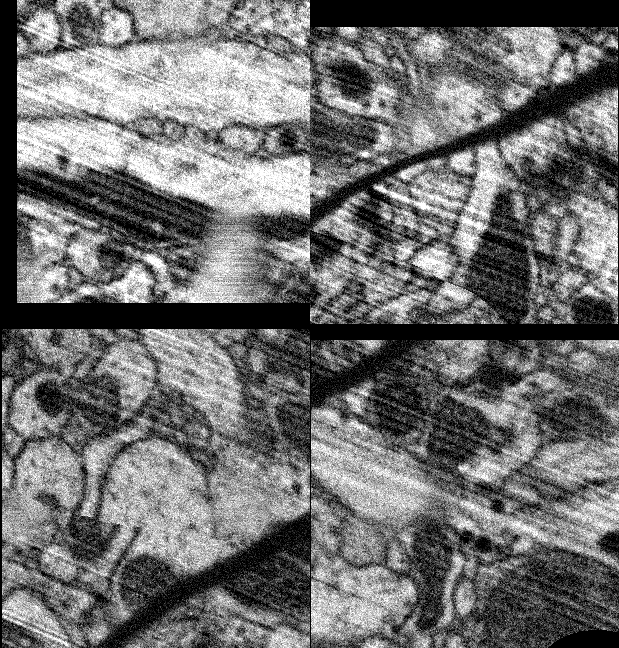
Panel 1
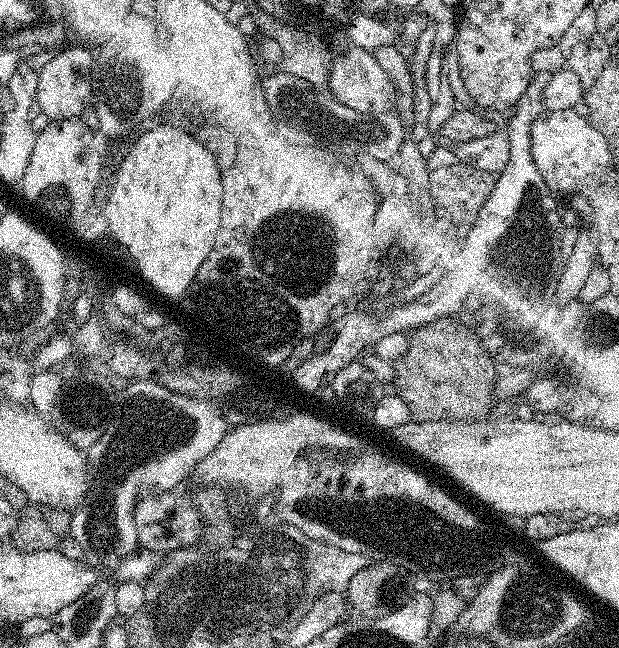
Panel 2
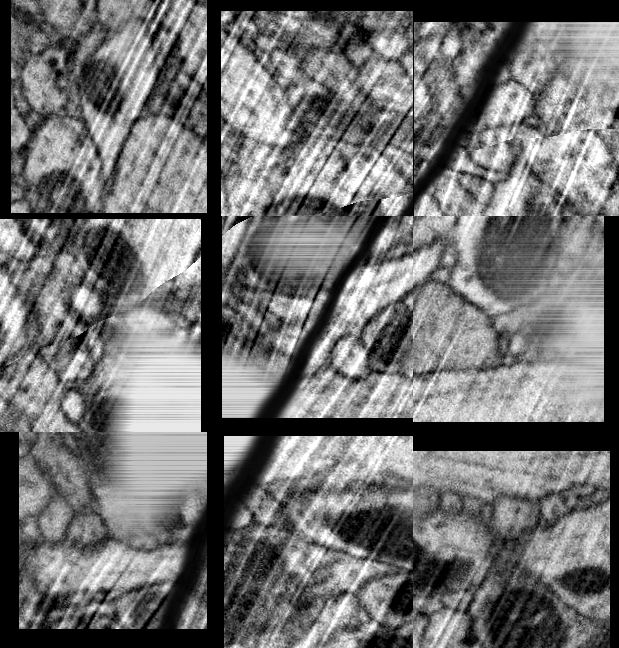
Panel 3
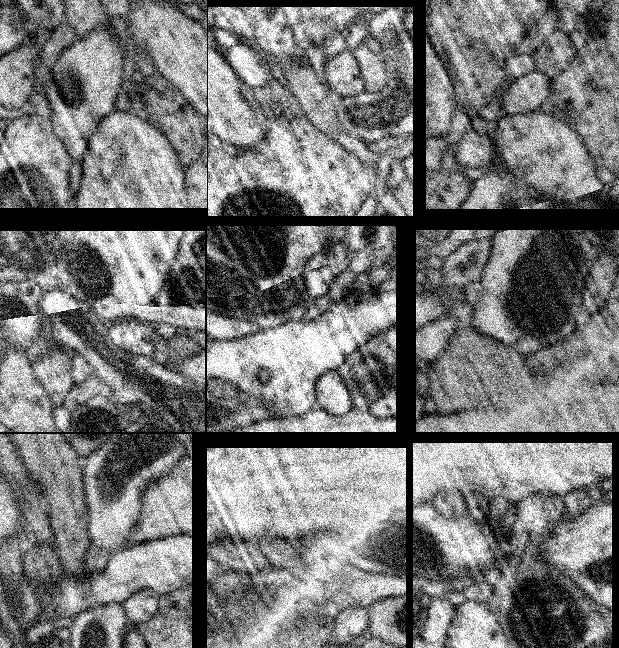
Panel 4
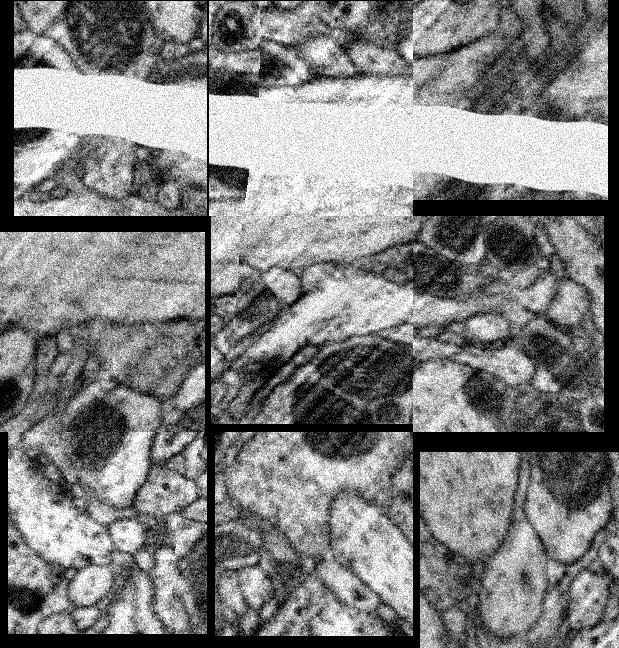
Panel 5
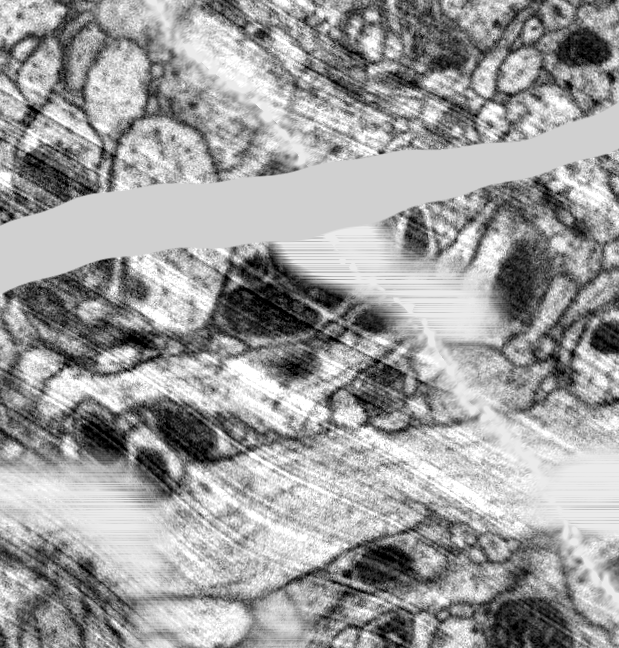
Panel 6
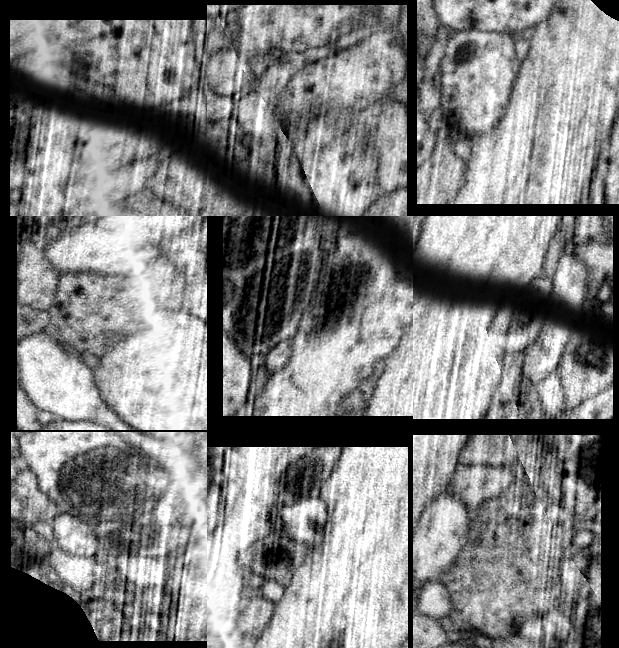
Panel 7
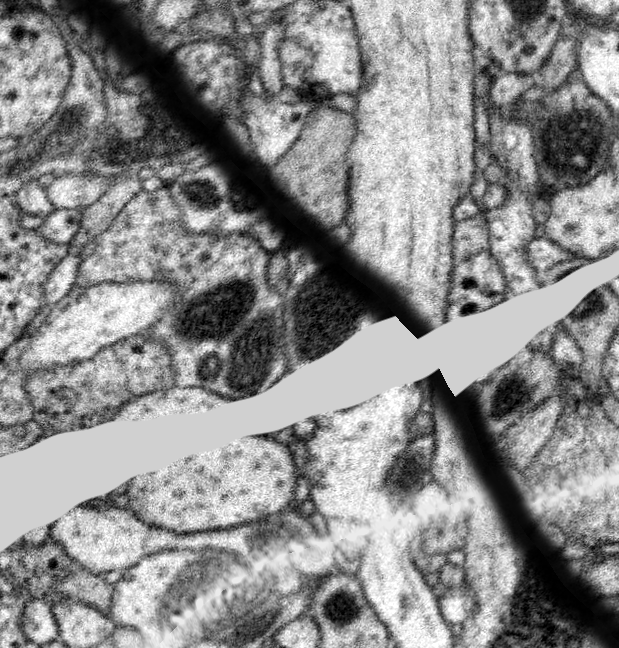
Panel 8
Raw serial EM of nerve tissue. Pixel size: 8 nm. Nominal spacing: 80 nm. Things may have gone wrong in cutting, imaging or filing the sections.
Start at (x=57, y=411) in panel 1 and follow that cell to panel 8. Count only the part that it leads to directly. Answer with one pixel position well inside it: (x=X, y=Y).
(x=82, y=626)

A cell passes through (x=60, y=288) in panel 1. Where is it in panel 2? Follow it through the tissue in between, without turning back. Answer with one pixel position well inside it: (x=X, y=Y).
(x=327, y=610)

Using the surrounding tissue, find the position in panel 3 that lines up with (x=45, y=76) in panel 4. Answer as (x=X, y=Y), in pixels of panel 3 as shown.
(x=76, y=80)

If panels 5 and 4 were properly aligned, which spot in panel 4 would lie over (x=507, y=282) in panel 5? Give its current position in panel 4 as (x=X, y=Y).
(x=107, y=392)

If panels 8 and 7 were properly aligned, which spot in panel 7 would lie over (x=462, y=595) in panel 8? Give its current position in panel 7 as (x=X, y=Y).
(x=265, y=625)

